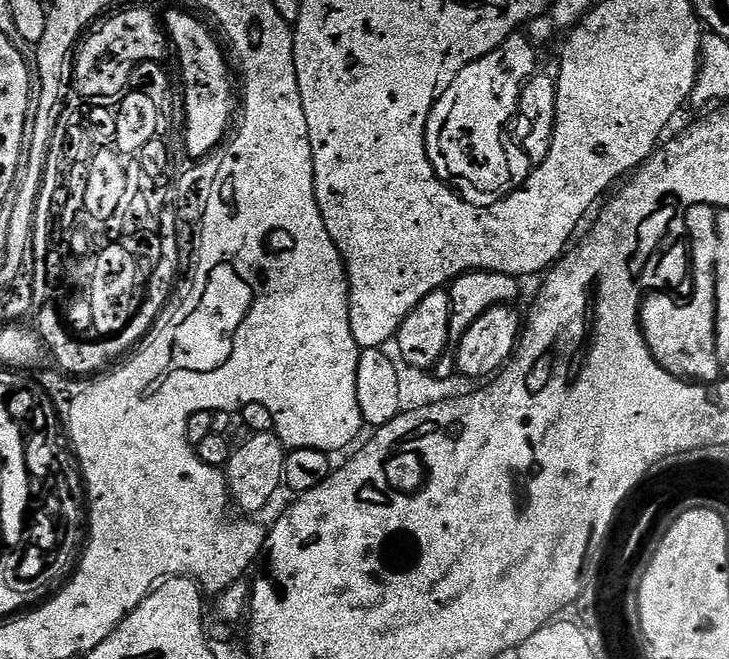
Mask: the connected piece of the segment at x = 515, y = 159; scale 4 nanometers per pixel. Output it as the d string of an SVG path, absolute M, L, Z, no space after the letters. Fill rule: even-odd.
M513 34L509 36L500 47L496 48L490 54L486 54L482 58L470 62L465 68L462 68L458 74L458 78L454 78L454 82L450 82L450 86L446 91L436 99L436 104L432 108L432 113L428 119L428 125L426 126L426 150L428 151L430 162L434 166L434 170L438 174L438 178L443 180L449 188L459 192L460 196L467 204L473 204L479 208L488 208L492 204L497 204L499 200L509 196L511 192L516 192L528 181L530 163L527 155L519 148L515 140L513 140L506 131L509 127L509 121L516 113L517 104L520 100L521 88L523 88L538 72L538 67L536 67L536 48L526 37L520 35L521 34Z

